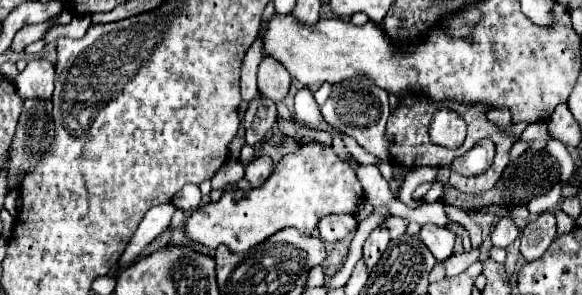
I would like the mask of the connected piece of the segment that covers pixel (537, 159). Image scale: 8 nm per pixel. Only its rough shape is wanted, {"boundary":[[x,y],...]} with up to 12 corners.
{"boundary":[[524,152],[496,188],[468,196],[446,188],[460,208],[526,206],[546,194],[560,172],[548,152]]}

